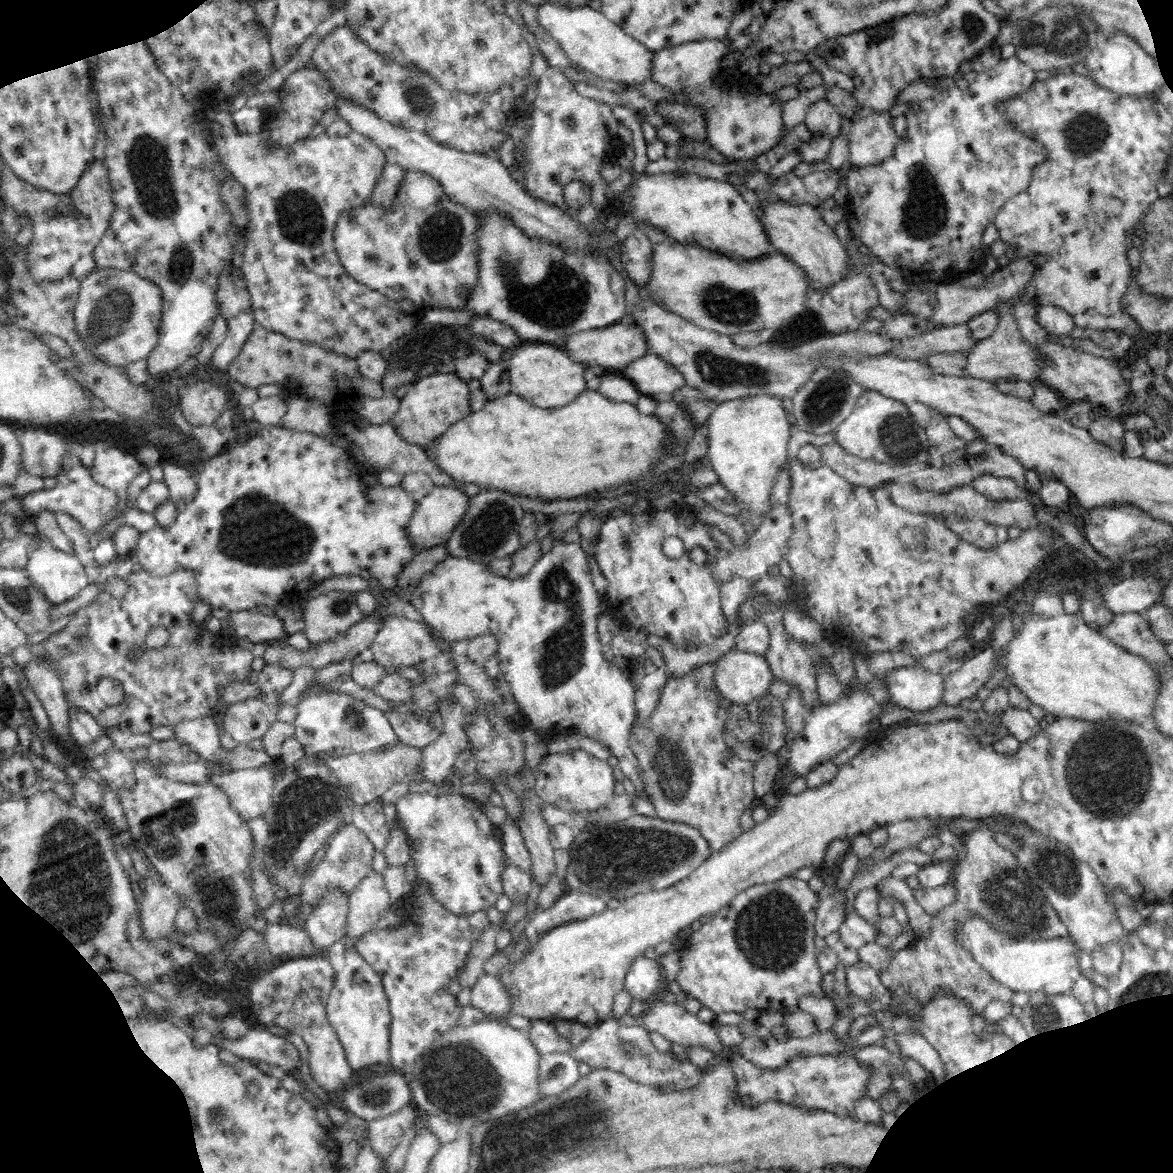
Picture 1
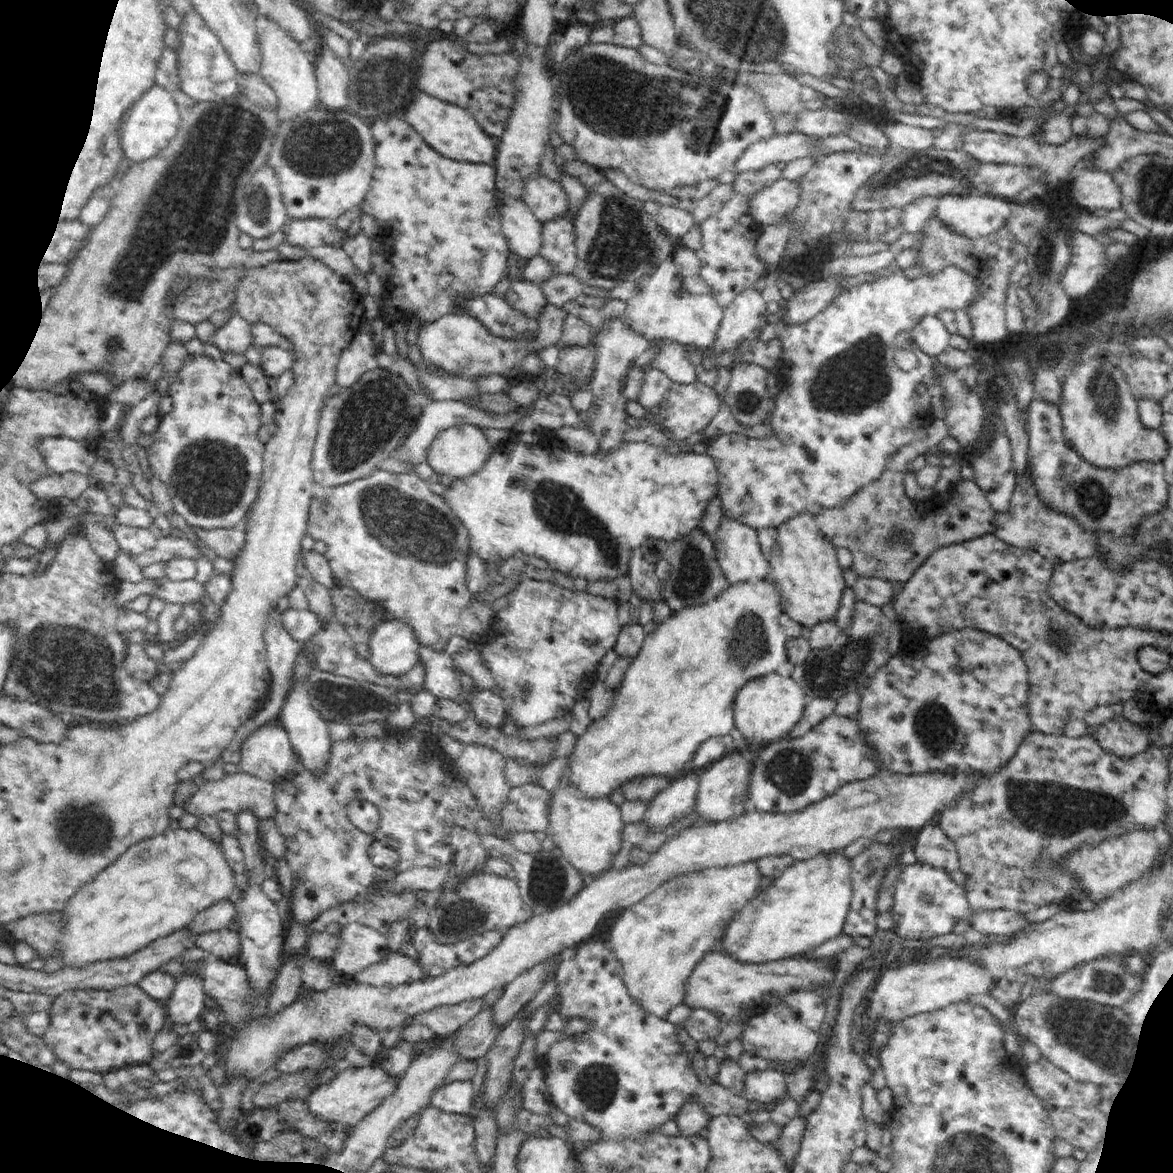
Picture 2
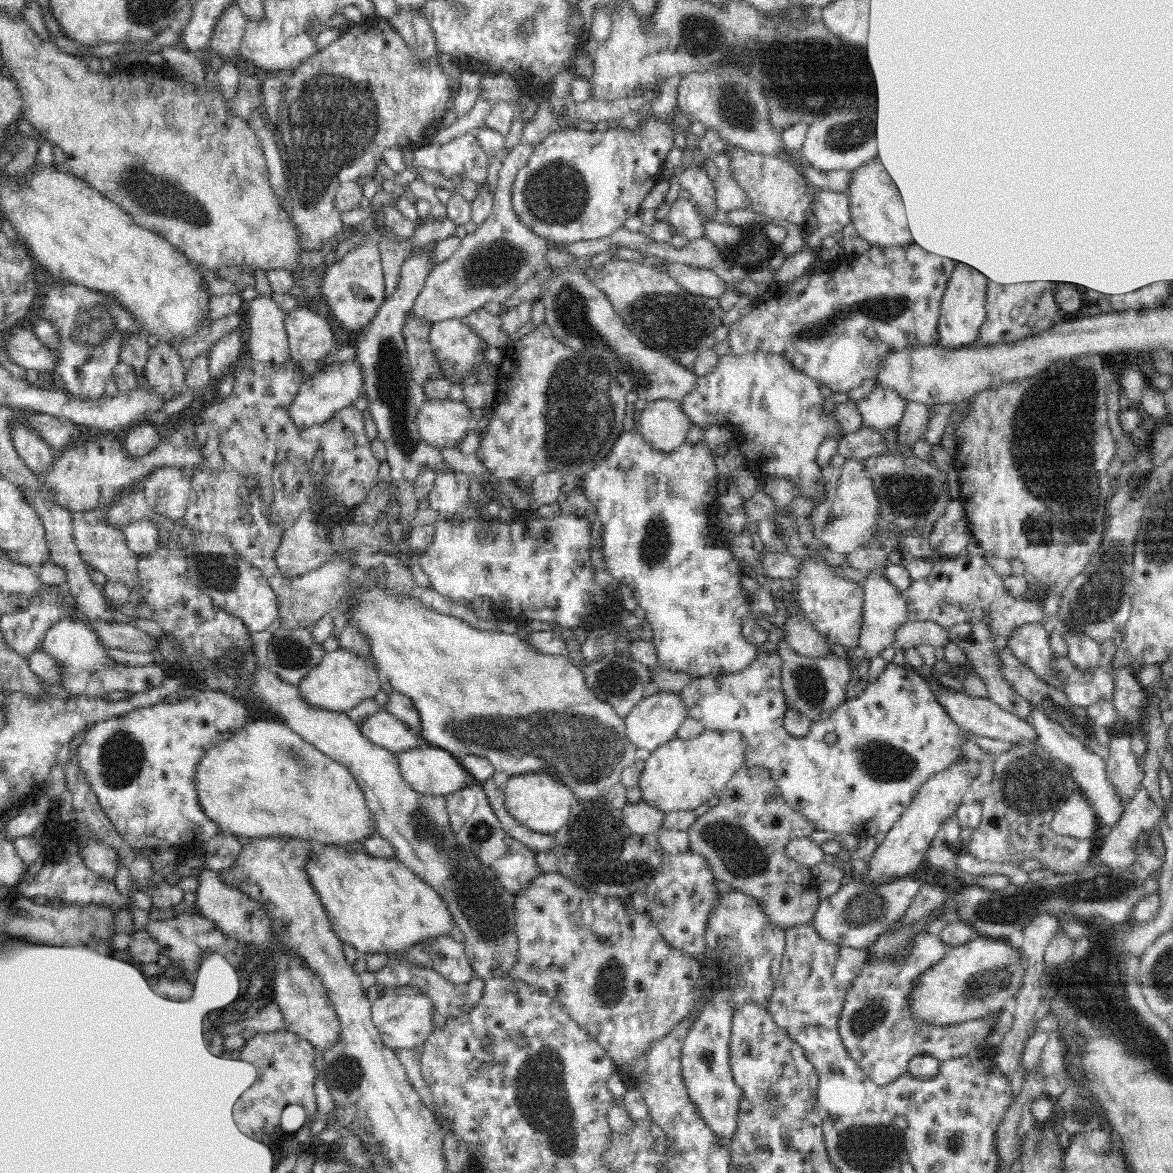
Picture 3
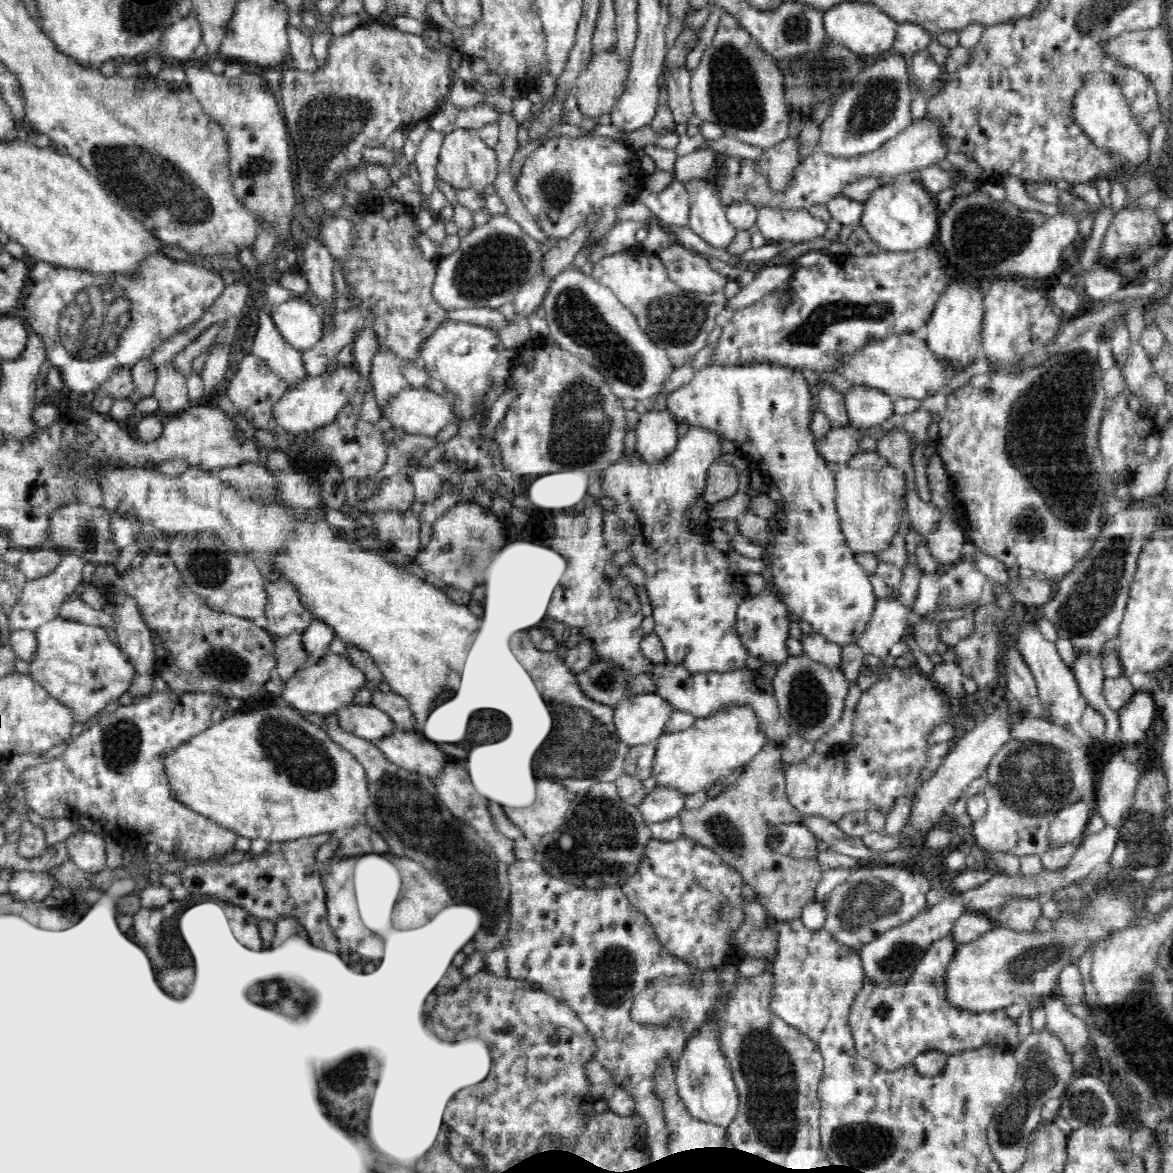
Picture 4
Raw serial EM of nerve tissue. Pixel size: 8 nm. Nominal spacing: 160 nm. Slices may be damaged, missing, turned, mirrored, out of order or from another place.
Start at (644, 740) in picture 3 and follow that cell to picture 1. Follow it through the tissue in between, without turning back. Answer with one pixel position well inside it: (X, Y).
(431, 524)

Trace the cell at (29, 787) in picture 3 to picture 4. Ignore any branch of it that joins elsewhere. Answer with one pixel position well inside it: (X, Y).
(19, 718)

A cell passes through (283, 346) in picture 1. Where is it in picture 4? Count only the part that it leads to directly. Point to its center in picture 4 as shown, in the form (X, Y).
(736, 825)

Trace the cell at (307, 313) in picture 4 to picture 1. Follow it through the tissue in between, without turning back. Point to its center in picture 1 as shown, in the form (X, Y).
(915, 688)

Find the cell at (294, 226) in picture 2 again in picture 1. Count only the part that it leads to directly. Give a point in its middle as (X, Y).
(543, 1036)

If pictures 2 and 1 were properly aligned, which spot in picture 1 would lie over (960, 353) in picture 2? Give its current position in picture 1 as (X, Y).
(158, 483)

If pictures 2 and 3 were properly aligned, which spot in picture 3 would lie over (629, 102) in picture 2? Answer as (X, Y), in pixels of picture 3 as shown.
(1055, 455)

